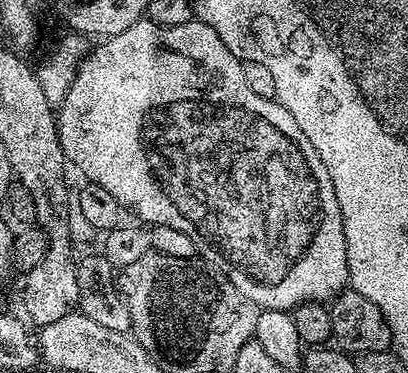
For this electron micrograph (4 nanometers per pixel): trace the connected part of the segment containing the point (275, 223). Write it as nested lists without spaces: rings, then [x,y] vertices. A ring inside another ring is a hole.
[[[192,20],[180,26],[156,26],[154,22],[141,21],[133,28],[125,28],[121,36],[100,41],[91,55],[79,66],[73,84],[57,110],[59,143],[63,156],[75,166],[88,182],[101,184],[119,201],[124,211],[136,214],[138,221],[151,226],[177,228],[193,240],[196,255],[209,266],[220,270],[226,278],[260,310],[292,311],[306,302],[322,302],[334,299],[348,285],[347,245],[341,216],[341,204],[337,204],[337,192],[329,176],[329,168],[321,160],[317,148],[309,144],[309,136],[301,132],[301,124],[289,116],[289,112],[275,98],[261,99],[245,84],[240,69],[241,60],[225,48],[221,36],[209,24]]]

